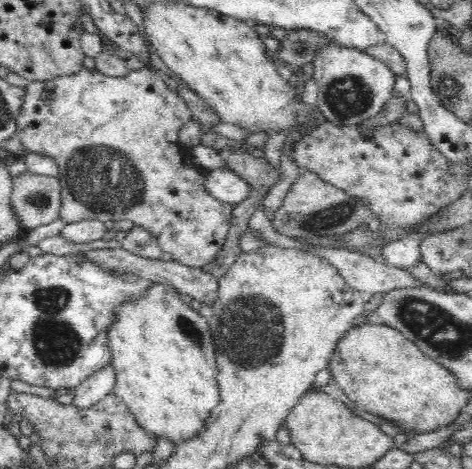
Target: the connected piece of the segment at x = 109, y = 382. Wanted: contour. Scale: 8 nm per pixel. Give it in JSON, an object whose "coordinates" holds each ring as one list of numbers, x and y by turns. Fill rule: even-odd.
{"coordinates":[[108,363,106,367,96,371,81,385,72,389,72,393,75,395,72,404,88,409,98,403,98,400,112,393,115,384,116,373,111,363]]}

